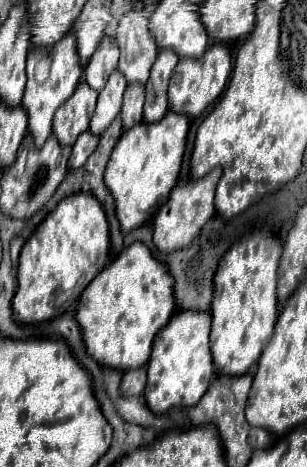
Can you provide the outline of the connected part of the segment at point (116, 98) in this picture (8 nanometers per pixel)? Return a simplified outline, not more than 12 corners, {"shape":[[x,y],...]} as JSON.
{"shape":[[113,70],[99,92],[91,132],[101,134],[121,110],[127,80]]}

